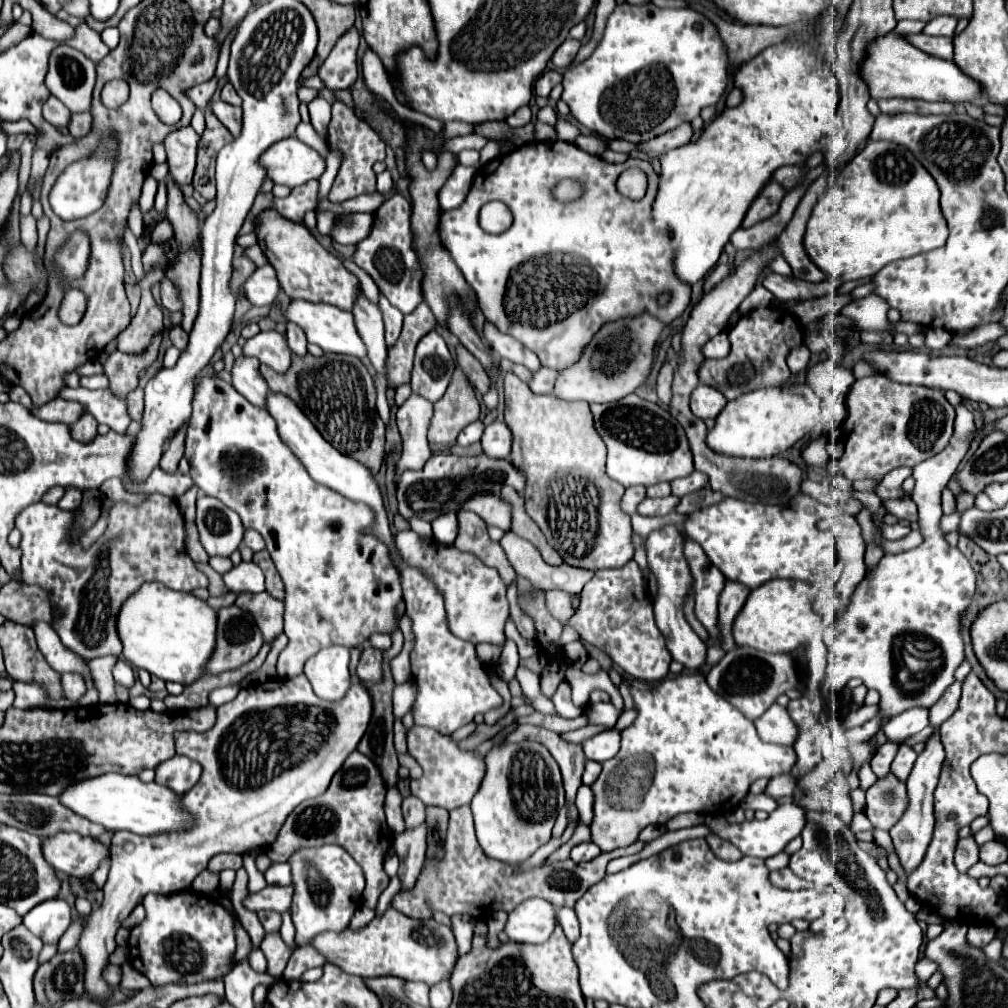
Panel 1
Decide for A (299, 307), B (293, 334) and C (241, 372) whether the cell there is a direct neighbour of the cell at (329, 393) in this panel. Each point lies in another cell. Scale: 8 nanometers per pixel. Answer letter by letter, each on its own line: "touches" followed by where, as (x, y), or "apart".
A: touches (344, 354)
B: touches (298, 355)
C: touches (263, 378)

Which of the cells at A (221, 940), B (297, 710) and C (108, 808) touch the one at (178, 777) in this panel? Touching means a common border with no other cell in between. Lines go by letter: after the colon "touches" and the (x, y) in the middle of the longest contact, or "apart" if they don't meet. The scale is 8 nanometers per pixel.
A: apart
B: touches (198, 764)
C: touches (166, 787)

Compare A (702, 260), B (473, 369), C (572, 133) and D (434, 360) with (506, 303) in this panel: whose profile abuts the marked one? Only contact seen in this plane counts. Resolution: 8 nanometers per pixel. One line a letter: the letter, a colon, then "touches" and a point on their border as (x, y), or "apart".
A: touches (671, 234)
B: apart
C: touches (565, 141)
D: apart

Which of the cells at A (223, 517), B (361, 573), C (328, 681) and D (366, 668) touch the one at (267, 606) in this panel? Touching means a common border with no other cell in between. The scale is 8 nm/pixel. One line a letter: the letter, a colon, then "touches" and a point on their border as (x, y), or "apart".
A: apart
B: touches (283, 616)
C: apart
D: apart

